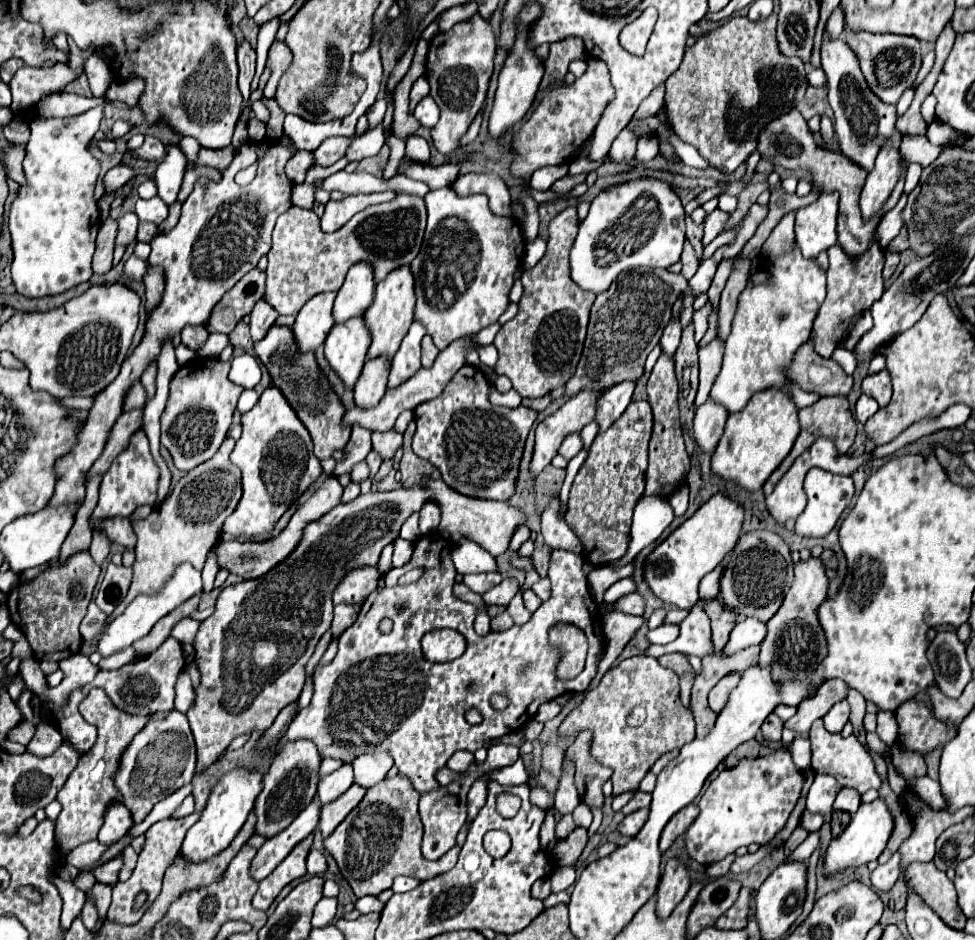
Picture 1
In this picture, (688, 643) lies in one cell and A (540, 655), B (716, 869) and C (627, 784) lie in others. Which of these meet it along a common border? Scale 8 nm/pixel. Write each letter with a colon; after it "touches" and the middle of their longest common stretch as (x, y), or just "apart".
A: apart
B: apart
C: touches (650, 656)

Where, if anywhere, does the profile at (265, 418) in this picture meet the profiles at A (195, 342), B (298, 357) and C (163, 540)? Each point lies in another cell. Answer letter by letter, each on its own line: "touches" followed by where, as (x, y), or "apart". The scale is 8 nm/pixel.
A: apart
B: touches (299, 420)
C: touches (240, 482)

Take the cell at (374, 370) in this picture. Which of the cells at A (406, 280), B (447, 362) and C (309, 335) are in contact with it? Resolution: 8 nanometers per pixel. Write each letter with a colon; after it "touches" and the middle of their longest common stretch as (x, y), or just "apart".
A: touches (379, 356)
B: touches (373, 406)
C: apart

